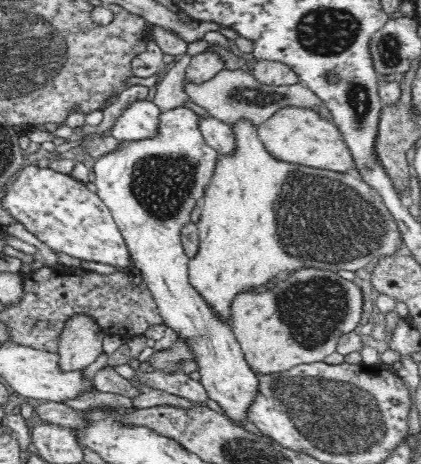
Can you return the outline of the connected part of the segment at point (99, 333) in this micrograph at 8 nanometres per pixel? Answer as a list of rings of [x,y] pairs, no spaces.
[[[76,312],[66,318],[58,338],[59,365],[63,370],[83,370],[102,354],[106,332],[89,314]]]

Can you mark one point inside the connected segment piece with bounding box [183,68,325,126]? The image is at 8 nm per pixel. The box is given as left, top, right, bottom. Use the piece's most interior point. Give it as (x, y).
(231, 94)

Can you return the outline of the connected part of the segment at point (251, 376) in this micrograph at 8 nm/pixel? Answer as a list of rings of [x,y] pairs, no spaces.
[[[176,107],[160,112],[156,130],[157,134],[153,138],[120,141],[117,150],[95,159],[93,172],[96,176],[96,193],[109,208],[128,247],[136,273],[148,286],[156,301],[162,323],[172,328],[177,338],[190,347],[192,360],[197,364],[200,381],[207,390],[207,396],[222,406],[228,418],[242,426],[242,420],[246,420],[246,408],[258,394],[256,372],[247,363],[233,333],[231,322],[220,318],[198,290],[194,289],[194,285],[190,284],[189,258],[181,241],[181,230],[190,222],[192,211],[199,205],[207,185],[214,176],[219,153],[205,142],[198,128],[198,115],[188,108]]]

